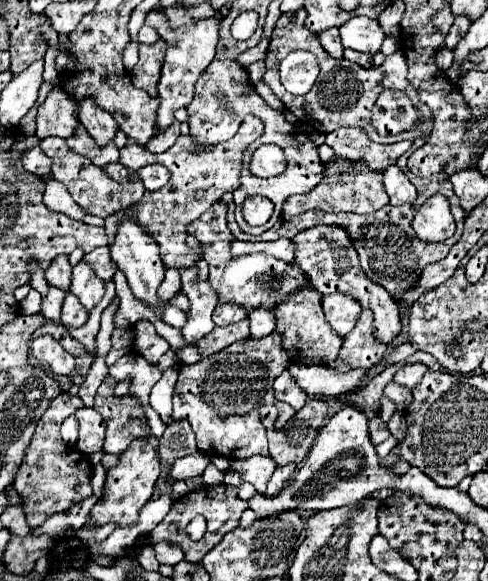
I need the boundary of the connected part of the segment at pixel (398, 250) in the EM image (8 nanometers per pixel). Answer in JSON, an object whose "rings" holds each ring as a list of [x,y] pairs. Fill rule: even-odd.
{"rings":[[[406,172],[406,174],[412,180],[412,184],[416,186],[416,190],[418,190],[418,198],[416,198],[414,204],[402,206],[402,208],[398,208],[398,206],[384,206],[382,210],[378,210],[374,214],[328,214],[328,212],[322,212],[321,210],[308,210],[308,212],[292,218],[292,220],[282,220],[282,236],[292,238],[298,232],[314,228],[318,224],[342,226],[348,232],[348,236],[350,236],[350,240],[352,240],[352,244],[354,244],[354,248],[356,248],[356,252],[358,252],[358,256],[362,260],[362,272],[366,274],[366,278],[376,282],[376,284],[380,284],[382,288],[386,288],[394,300],[400,300],[406,290],[414,288],[414,284],[418,282],[418,278],[422,274],[422,268],[426,264],[434,264],[434,262],[442,260],[448,254],[448,250],[458,242],[458,238],[462,234],[464,220],[466,220],[466,214],[458,206],[458,198],[456,198],[456,194],[452,190],[452,184],[450,184],[448,176],[416,178],[412,172]],[[436,192],[444,194],[446,198],[452,198],[452,214],[454,214],[458,226],[456,226],[456,234],[452,238],[448,238],[444,242],[432,244],[432,242],[424,242],[424,240],[416,238],[416,234],[412,232],[410,222],[412,222],[412,218],[414,218],[414,214],[418,210],[418,202],[434,196]]]}

